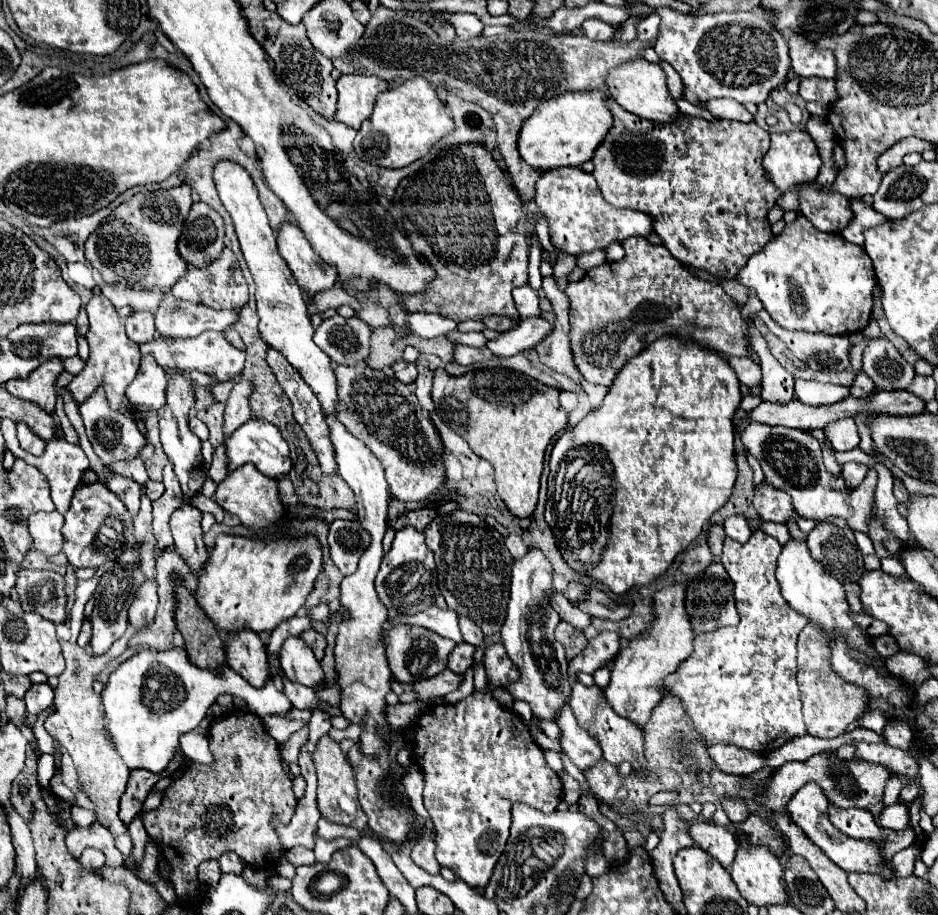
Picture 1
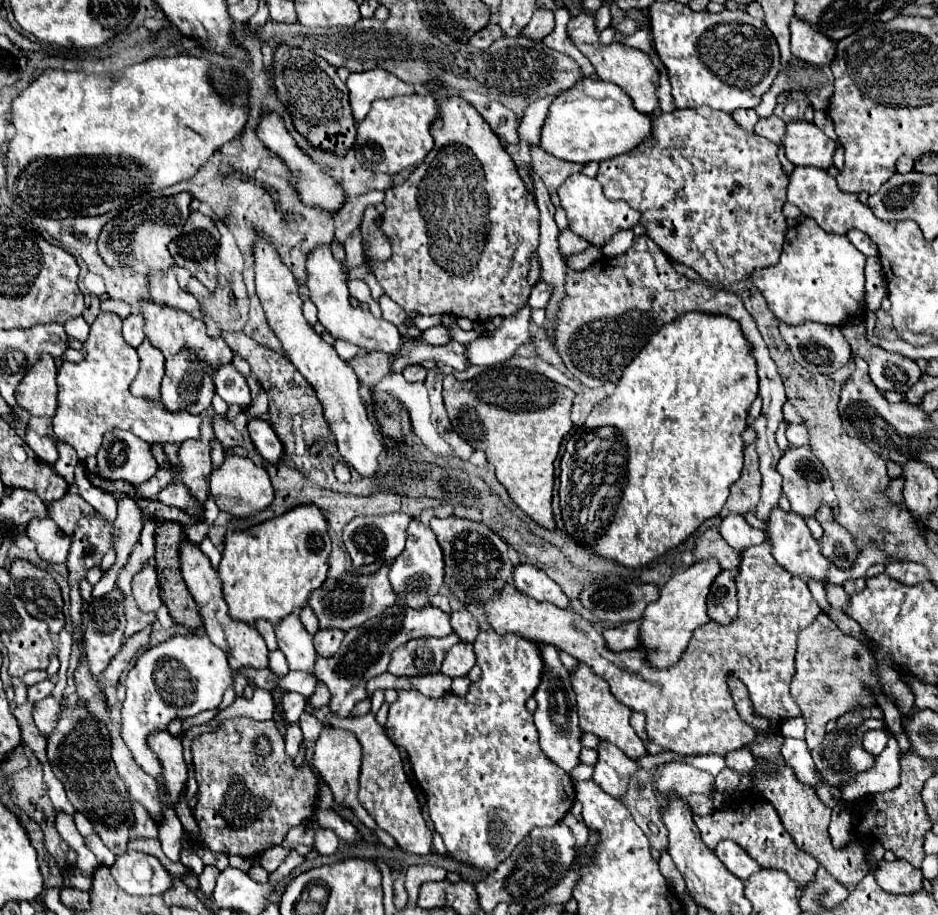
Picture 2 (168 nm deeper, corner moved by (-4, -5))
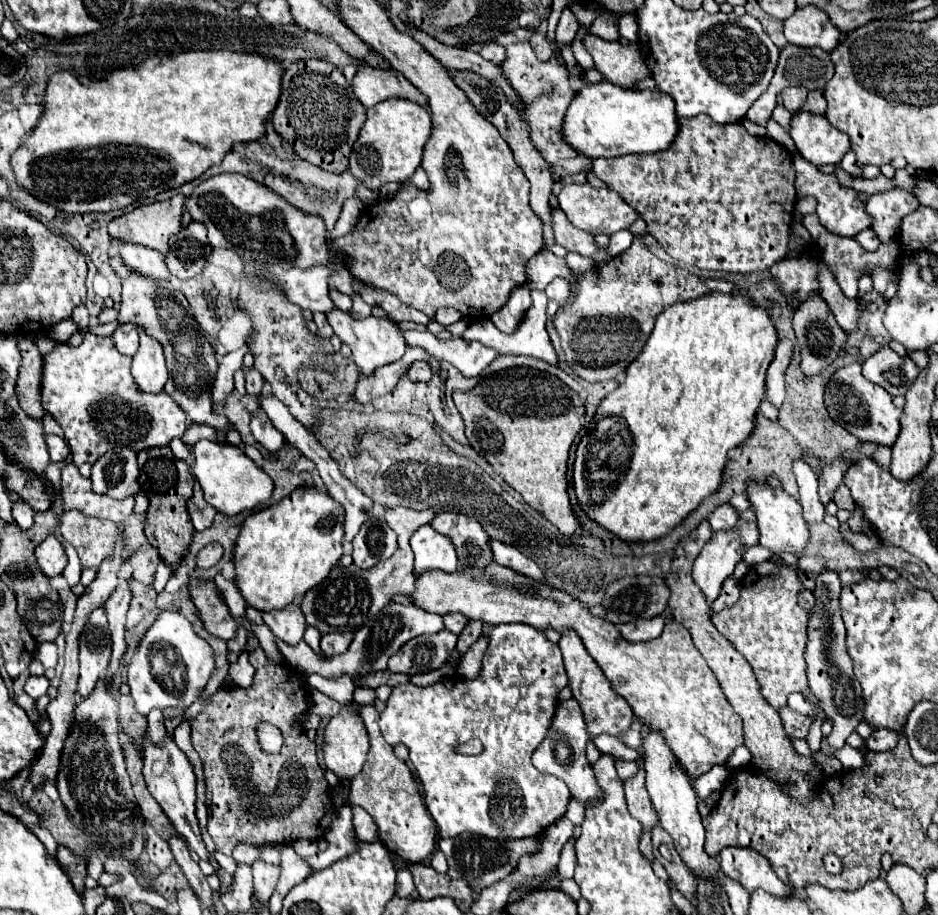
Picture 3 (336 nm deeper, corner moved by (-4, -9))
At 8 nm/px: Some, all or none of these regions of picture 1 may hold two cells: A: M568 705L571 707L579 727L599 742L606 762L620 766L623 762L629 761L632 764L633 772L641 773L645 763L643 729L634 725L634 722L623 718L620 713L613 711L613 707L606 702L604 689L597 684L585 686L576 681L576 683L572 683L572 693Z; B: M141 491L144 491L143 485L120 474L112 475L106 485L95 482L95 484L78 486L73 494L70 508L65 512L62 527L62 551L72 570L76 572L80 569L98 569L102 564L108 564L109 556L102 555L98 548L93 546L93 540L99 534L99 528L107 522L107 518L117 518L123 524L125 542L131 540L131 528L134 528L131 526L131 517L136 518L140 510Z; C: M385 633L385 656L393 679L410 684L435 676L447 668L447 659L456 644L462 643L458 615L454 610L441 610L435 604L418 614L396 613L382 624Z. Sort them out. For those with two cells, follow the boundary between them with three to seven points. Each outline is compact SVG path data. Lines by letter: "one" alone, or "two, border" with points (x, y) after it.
A: one
B: two, border (106, 485), (120, 501), (131, 516)
C: two, border (385, 634), (397, 623), (403, 623), (408, 626), (426, 627), (456, 643)

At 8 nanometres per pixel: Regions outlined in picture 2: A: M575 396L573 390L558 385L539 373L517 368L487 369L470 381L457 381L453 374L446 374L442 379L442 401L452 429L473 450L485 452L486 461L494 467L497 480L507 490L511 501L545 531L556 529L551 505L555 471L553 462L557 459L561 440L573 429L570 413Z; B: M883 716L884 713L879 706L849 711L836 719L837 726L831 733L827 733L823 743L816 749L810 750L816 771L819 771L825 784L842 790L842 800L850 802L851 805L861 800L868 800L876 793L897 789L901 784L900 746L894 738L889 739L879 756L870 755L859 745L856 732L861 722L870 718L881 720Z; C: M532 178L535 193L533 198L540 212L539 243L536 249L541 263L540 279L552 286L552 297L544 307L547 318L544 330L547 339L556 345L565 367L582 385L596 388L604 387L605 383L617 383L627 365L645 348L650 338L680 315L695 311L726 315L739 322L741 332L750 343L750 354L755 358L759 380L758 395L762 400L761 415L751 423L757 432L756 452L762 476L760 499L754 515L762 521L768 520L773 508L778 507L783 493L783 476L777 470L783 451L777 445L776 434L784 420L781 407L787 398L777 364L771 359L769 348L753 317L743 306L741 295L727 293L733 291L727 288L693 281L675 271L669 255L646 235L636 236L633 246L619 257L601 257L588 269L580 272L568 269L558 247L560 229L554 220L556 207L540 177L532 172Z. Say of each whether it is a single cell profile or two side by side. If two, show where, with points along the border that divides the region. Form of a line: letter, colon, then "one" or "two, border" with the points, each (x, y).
A: one
B: two, border (876, 756), (871, 768), (858, 773), (853, 778), (854, 780), (847, 782), (842, 789)
C: two, border (568, 269), (564, 279), (565, 296), (556, 313), (555, 344)

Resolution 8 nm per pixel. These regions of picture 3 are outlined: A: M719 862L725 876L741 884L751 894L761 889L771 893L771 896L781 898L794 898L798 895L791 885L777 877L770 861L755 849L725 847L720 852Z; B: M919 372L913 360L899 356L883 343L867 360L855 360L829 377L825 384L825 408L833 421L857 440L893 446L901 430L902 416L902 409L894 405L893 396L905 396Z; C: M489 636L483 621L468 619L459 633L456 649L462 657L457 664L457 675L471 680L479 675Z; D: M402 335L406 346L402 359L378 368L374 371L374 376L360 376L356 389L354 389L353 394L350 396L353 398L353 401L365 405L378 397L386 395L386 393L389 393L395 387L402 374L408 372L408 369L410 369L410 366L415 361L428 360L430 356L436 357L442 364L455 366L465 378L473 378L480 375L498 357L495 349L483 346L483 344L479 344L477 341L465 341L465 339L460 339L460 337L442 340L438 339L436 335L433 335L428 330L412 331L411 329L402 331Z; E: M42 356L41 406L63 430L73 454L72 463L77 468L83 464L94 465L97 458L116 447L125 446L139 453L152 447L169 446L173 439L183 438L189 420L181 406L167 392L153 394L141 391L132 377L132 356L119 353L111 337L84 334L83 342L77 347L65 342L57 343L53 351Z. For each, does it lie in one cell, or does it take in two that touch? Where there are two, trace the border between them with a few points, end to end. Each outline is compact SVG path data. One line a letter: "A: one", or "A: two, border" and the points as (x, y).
A: one
B: two, border (862, 361), (861, 373), (872, 382), (880, 384), (892, 396)
C: two, border (485, 631), (477, 638), (467, 652), (461, 656)
D: two, border (406, 348), (409, 346), (422, 348), (429, 356)
E: one

